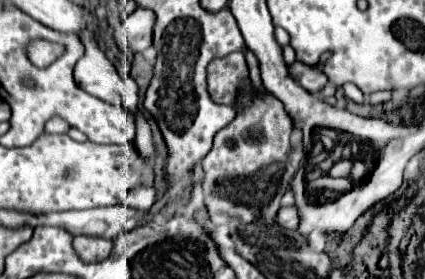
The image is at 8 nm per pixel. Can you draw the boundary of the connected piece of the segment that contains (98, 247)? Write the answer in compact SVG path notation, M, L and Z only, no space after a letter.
M76 236L72 238L74 252L78 252L78 258L84 262L102 262L110 256L114 242L104 240L104 238L94 238L94 236Z

